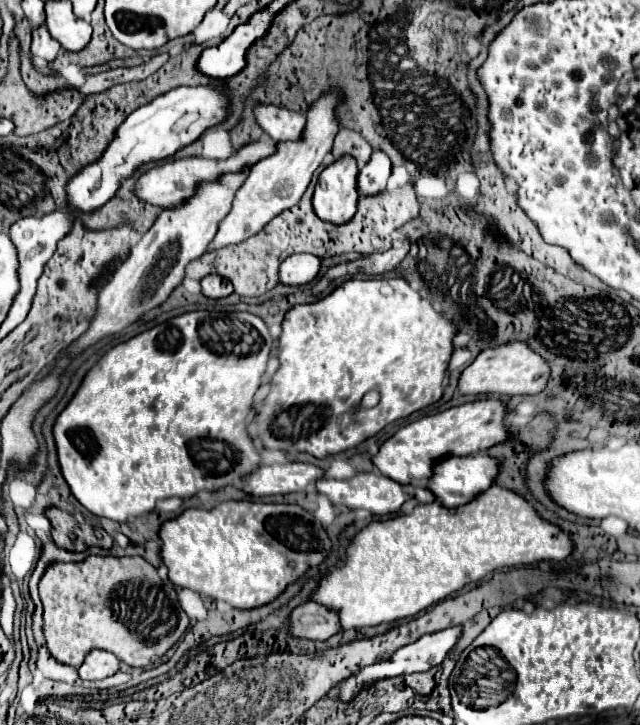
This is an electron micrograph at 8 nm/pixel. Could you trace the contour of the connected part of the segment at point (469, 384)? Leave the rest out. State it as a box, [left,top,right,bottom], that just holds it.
[458,341,550,395]

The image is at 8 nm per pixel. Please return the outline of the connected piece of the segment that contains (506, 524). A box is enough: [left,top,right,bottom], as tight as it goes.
[312,485,574,629]

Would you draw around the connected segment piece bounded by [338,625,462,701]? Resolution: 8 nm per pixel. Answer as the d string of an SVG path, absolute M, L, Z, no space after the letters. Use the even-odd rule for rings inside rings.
M456 625L456 627L450 627L450 629L442 629L442 631L438 631L438 633L424 635L422 639L418 639L418 641L414 641L414 643L410 643L410 645L398 649L398 651L392 655L390 661L380 661L380 663L374 663L374 665L370 665L370 667L364 667L364 669L358 673L358 677L350 677L350 679L346 679L346 683L338 685L338 695L340 695L340 699L342 699L342 701L350 701L360 689L364 689L366 685L370 685L370 683L374 683L374 681L378 681L378 679L398 677L398 675L416 673L416 671L428 671L428 669L440 665L440 663L446 659L446 655L450 653L450 649L458 643L460 635L462 635L462 625Z

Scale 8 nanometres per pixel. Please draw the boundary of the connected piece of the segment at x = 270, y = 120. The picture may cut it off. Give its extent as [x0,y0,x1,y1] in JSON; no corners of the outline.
[256,105,306,141]

